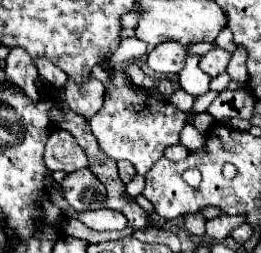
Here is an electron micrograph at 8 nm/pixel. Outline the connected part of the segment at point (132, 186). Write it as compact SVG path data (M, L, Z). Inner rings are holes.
M135 175L135 177L125 185L125 191L127 191L131 197L137 197L137 195L141 195L143 187L145 187L145 179L143 179L141 175Z

